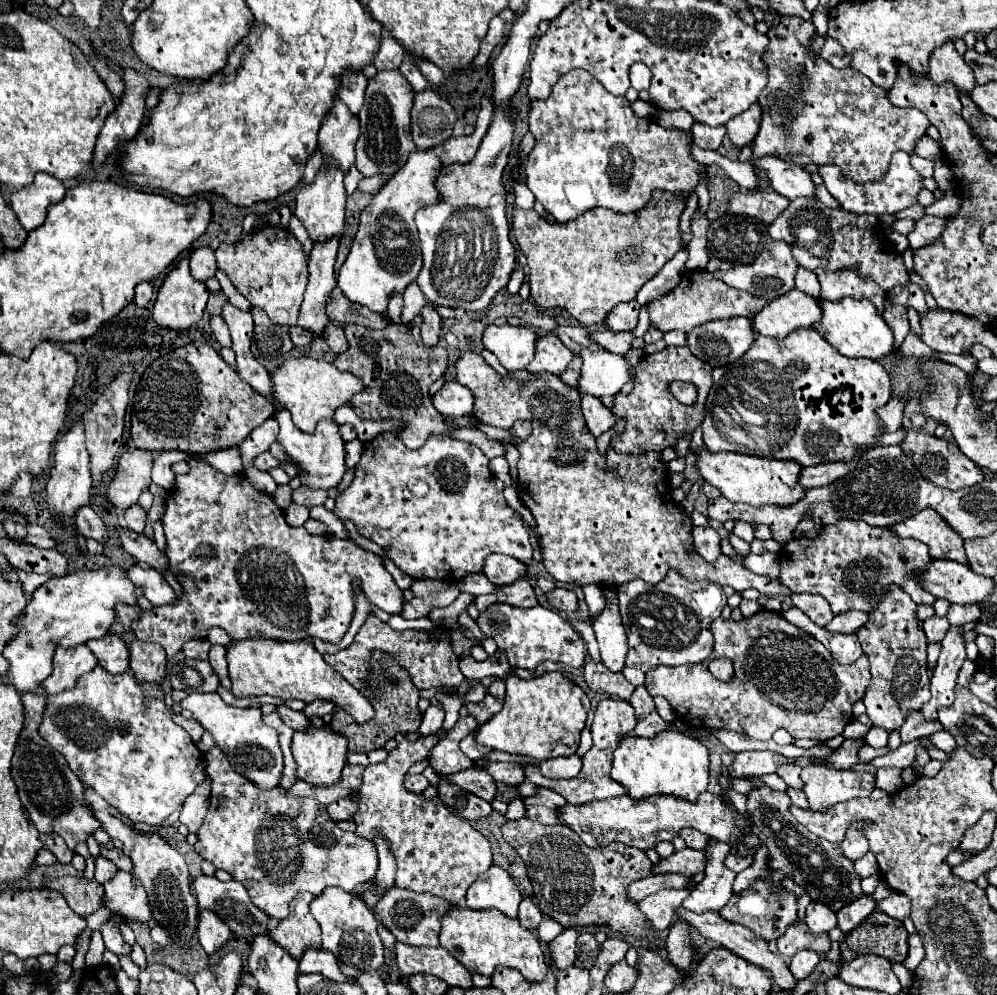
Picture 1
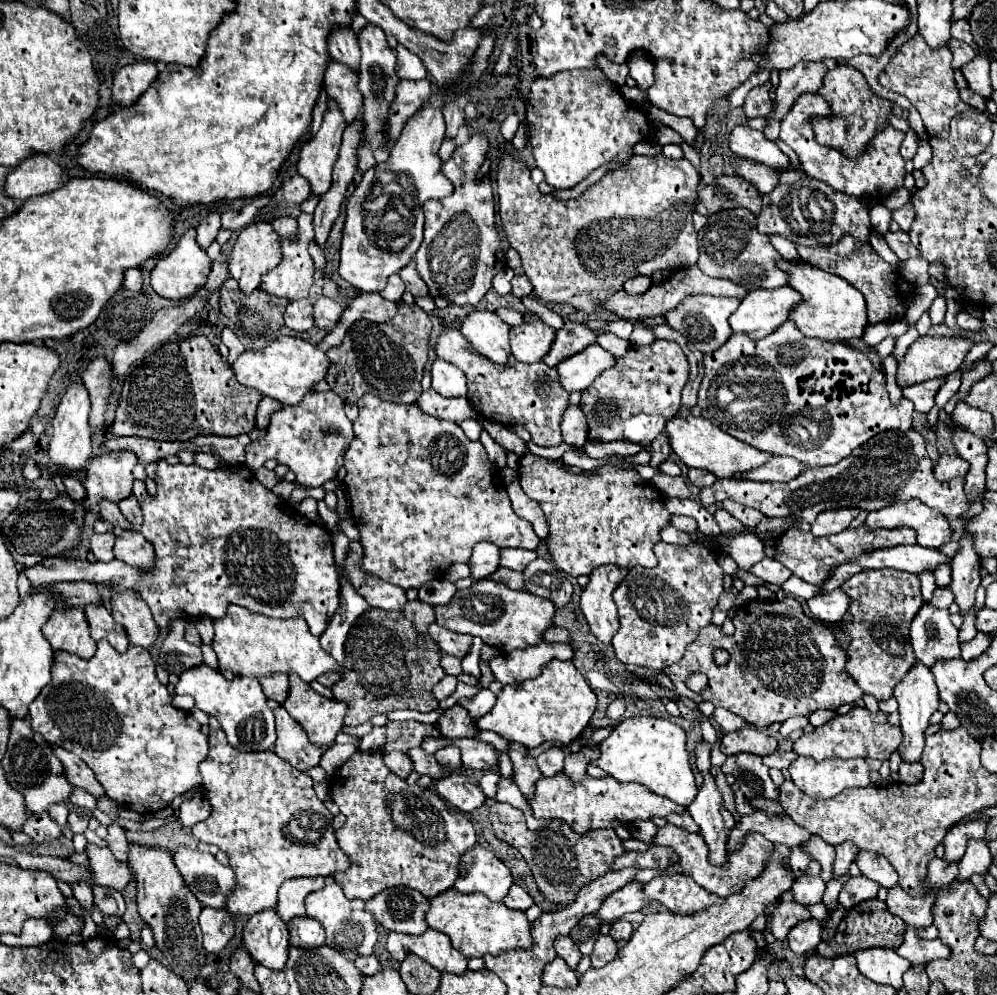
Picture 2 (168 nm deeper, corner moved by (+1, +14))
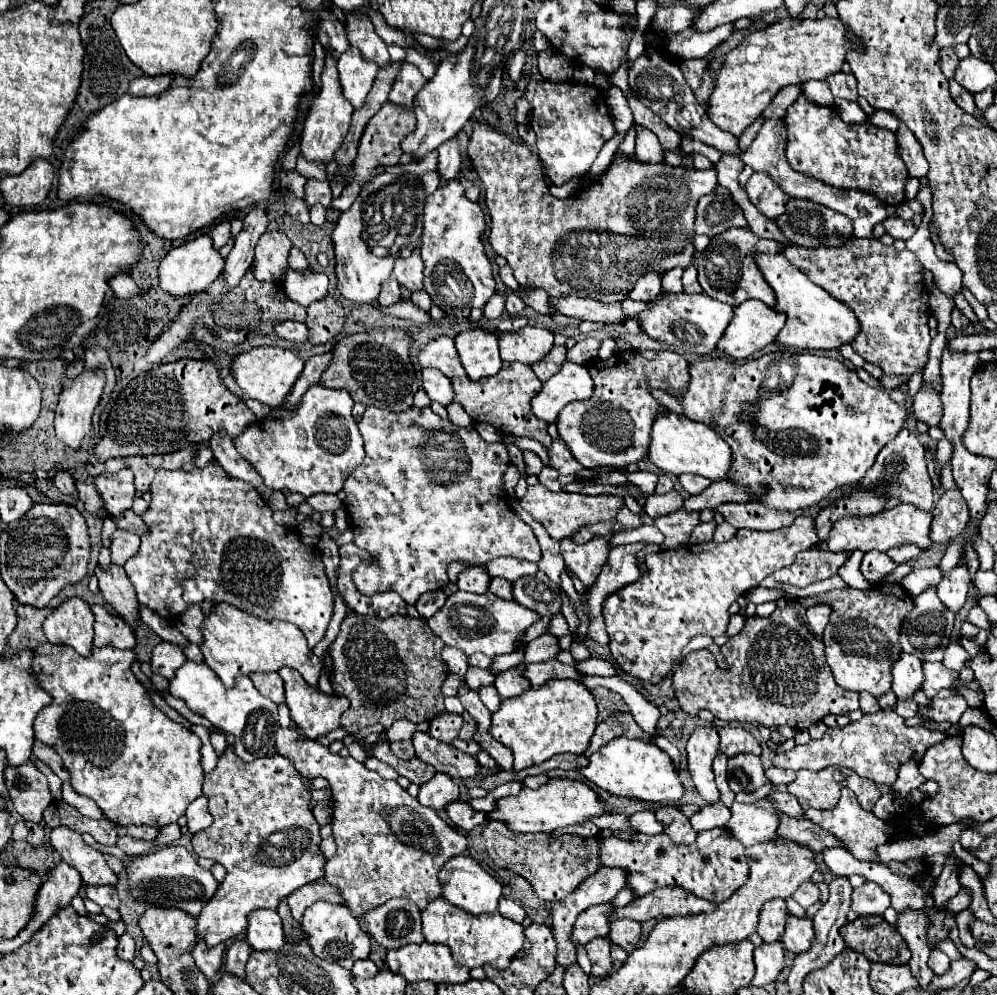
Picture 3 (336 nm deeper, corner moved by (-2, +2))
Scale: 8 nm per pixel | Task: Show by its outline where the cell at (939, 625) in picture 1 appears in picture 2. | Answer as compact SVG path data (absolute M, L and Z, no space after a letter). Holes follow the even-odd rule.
M936 587L934 589L934 597L932 597L932 603L940 609L948 609L952 603L954 603L954 593L950 587Z

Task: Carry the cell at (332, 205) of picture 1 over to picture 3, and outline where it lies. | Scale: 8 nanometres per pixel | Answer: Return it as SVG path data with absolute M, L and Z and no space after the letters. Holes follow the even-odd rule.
M327 53L327 61L325 61L325 69L323 69L323 85L319 89L319 93L313 99L309 117L305 121L305 129L303 129L303 139L301 139L301 155L307 161L315 161L319 163L323 169L327 169L327 165L335 159L335 153L339 151L339 147L343 145L343 139L349 133L349 123L351 123L351 113L353 107L351 103L343 97L341 93L341 85L337 79L337 59L333 59Z

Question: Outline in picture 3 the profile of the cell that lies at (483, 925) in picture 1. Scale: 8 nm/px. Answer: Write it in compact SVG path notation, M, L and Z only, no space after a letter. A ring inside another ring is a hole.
M437 899L427 905L427 909L421 911L423 919L423 935L427 943L443 943L451 949L453 959L459 965L465 965L469 969L491 965L495 969L507 969L507 965L513 961L513 957L519 951L527 951L531 945L525 937L525 927L521 923L515 923L501 913L483 913L473 915L465 909L459 909L451 905L449 901Z

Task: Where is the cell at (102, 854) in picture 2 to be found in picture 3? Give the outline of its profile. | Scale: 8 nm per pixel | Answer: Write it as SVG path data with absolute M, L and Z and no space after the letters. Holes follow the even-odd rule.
M57 827L51 833L51 845L59 851L65 863L81 873L85 885L117 885L119 877L109 869L103 855L85 845L79 833L73 833L67 827Z

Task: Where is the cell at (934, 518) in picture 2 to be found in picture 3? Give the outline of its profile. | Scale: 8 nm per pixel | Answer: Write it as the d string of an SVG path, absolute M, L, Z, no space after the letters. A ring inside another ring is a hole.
M899 503L891 509L885 509L877 515L873 515L873 517L845 517L845 519L839 519L833 525L833 529L829 533L829 539L825 543L821 543L819 549L833 551L833 553L861 549L863 553L867 553L871 549L889 551L895 545L913 543L913 545L919 545L923 551L927 551L931 547L931 539L929 539L931 519L933 519L931 513L915 509L913 505L905 505L905 503Z

